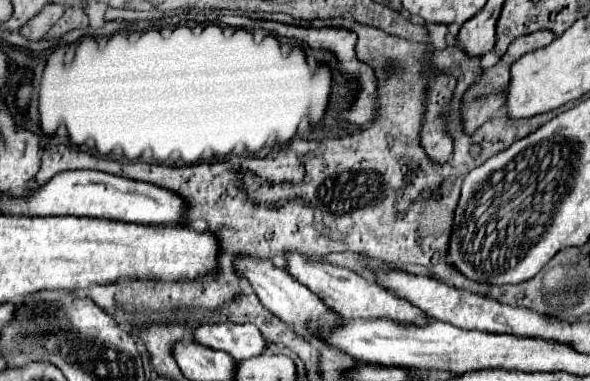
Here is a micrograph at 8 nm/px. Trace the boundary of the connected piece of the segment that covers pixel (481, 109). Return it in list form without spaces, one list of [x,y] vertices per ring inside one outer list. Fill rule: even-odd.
[[[542,29],[542,31],[536,31],[536,33],[530,33],[530,35],[526,35],[526,37],[516,39],[516,41],[510,45],[510,49],[500,57],[500,61],[498,61],[494,67],[488,67],[488,69],[484,71],[484,75],[466,91],[466,95],[464,95],[464,99],[462,99],[462,119],[464,119],[464,127],[466,127],[468,133],[472,133],[472,131],[474,131],[476,127],[480,127],[484,121],[496,117],[496,115],[502,111],[502,105],[504,105],[504,101],[506,101],[506,87],[510,85],[510,67],[512,67],[522,55],[526,55],[526,53],[530,53],[530,51],[534,51],[534,49],[540,49],[540,47],[548,45],[554,37],[556,37],[556,35],[554,35],[552,31]]]

